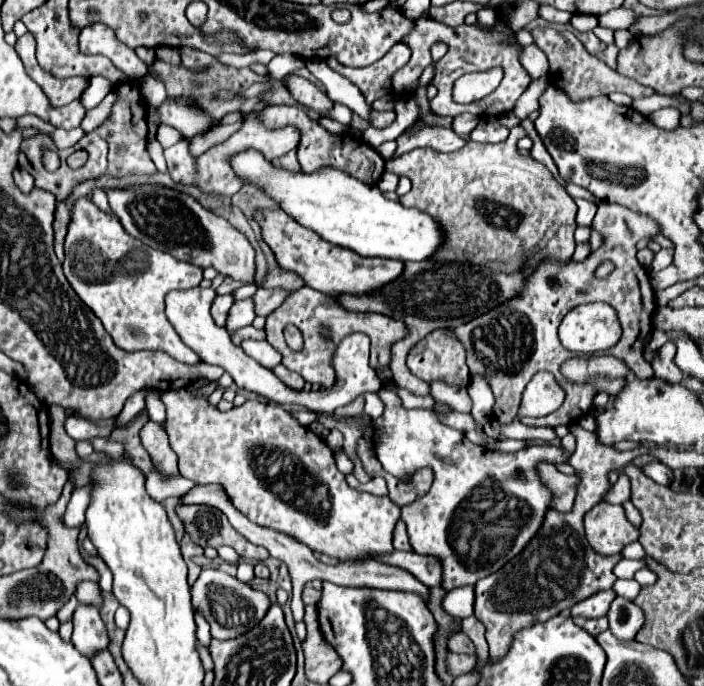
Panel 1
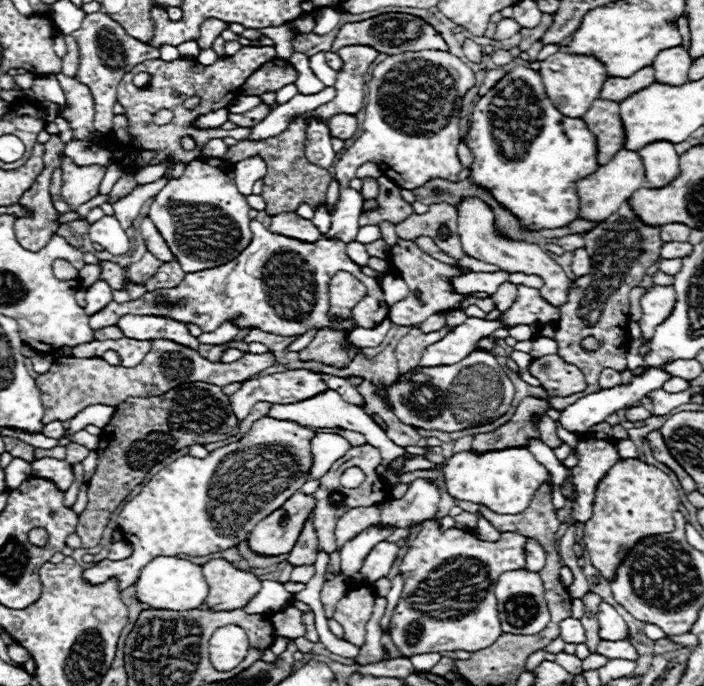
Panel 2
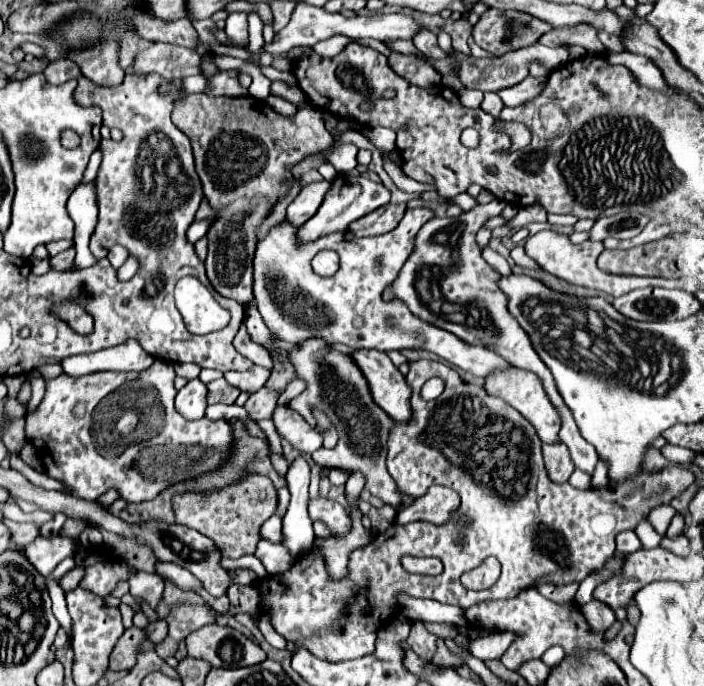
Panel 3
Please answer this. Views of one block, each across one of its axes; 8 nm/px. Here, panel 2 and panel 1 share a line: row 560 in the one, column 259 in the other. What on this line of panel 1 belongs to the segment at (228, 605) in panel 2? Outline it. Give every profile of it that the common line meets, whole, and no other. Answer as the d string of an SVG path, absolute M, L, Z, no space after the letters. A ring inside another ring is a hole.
M258 210L254 220L258 222L262 230L264 242L272 248L276 262L282 270L298 274L306 286L320 290L324 294L366 294L376 288L382 288L390 280L398 278L402 274L400 260L380 260L380 258L364 258L356 256L352 250L344 250L340 246L332 246L330 242L316 236L312 230L302 228L290 216L286 216L282 210Z

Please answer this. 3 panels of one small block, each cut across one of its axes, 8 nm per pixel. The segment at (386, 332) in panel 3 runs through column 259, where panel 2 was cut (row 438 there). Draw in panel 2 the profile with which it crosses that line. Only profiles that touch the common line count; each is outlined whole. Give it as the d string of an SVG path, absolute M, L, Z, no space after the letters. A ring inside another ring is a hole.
M260 418L242 440L222 446L206 458L186 454L170 462L116 516L116 526L132 546L132 556L121 561L104 559L84 570L84 580L102 584L110 576L118 576L120 588L128 588L156 556L208 556L246 540L260 518L278 510L308 480L312 434L296 422Z

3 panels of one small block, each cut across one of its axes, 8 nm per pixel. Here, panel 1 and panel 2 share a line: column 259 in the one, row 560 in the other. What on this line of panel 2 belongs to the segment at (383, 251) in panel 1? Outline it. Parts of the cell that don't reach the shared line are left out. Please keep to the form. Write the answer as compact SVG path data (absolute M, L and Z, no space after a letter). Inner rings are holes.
M158 556L152 562L148 562L140 570L140 576L138 576L134 588L136 588L138 600L148 604L150 608L178 610L178 612L200 608L208 594L208 584L202 576L202 568L198 564L192 564L190 560L176 558L176 556Z

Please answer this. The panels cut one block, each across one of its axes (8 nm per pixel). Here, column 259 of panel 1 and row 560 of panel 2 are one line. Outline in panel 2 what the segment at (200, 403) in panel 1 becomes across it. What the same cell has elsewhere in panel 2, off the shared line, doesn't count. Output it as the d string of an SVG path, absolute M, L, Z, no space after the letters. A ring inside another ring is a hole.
M422 522L420 534L412 540L406 556L400 562L400 574L404 576L404 590L398 600L396 612L390 622L390 636L396 650L410 658L414 654L430 654L430 652L476 652L490 646L500 634L500 618L496 610L496 578L508 570L524 568L524 542L520 534L504 532L498 542L478 540L474 534L452 528L448 532L440 532L436 522Z

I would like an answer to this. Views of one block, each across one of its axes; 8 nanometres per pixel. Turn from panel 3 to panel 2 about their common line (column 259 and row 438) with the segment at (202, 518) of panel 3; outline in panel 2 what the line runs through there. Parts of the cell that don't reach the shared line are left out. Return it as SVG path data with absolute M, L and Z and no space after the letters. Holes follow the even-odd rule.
M528 396L520 402L514 416L494 432L476 434L472 442L472 452L496 452L506 448L526 448L528 440L540 440L534 416L546 416L550 402L542 398Z

